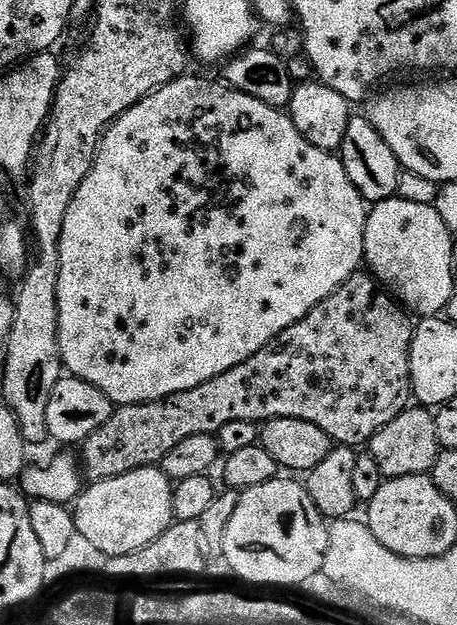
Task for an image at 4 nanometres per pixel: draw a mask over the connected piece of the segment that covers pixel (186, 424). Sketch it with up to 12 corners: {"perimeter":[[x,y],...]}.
{"perimeter":[[350,276],[254,357],[117,406],[109,479],[230,421],[363,448],[413,398],[409,312]]}

